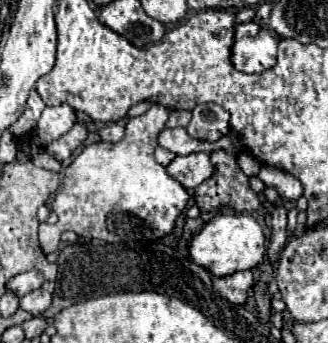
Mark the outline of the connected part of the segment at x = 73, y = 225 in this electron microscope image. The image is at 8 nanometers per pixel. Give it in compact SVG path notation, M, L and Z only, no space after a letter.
M152 105L144 115L126 121L126 133L118 143L90 143L66 167L62 187L52 203L52 211L66 231L110 243L156 241L172 233L178 215L186 209L188 193L154 159L158 133L168 115L166 107Z

